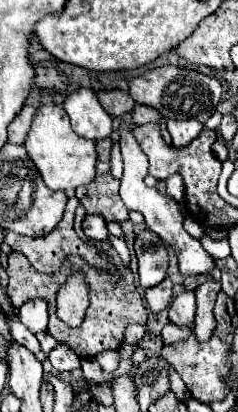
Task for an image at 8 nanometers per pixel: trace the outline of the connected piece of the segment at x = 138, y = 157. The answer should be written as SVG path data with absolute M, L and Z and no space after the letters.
M121 127L121 155L123 155L123 177L121 177L121 199L127 205L127 209L139 211L145 217L145 225L155 231L163 241L167 241L171 245L171 249L175 251L177 259L179 259L179 271L183 275L201 275L201 273L211 273L215 263L213 257L203 249L201 241L193 239L185 229L183 229L183 215L179 211L179 203L173 199L167 199L163 195L157 193L157 189L149 189L143 183L143 177L147 175L147 157L141 151L139 143L135 141L135 137L129 133L129 127Z

